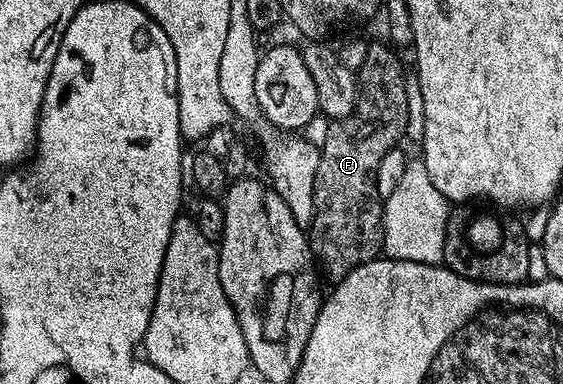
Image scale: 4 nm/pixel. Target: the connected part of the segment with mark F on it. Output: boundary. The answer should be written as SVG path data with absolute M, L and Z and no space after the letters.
M369 44L367 58L363 58L363 66L355 72L357 104L349 115L328 125L325 141L319 144L321 157L319 170L315 170L313 222L307 235L314 261L333 282L368 260L378 259L383 248L383 197L377 189L377 171L383 154L406 139L408 118L404 89L407 70L397 52L385 44Z

